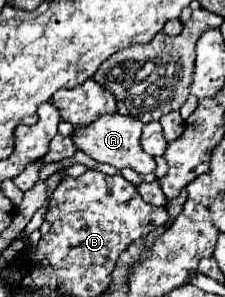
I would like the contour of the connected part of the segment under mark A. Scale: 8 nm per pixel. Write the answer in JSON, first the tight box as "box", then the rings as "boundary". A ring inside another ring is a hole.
{"box":[71,113,155,175],"boundary":[[[105,113],[105,115],[99,115],[91,125],[75,129],[71,133],[71,137],[73,137],[75,147],[79,151],[83,151],[85,155],[89,155],[91,159],[95,159],[99,163],[107,163],[107,165],[111,165],[115,169],[131,167],[133,171],[145,175],[145,173],[155,171],[155,159],[151,155],[147,155],[139,145],[141,129],[143,129],[143,123],[139,119],[119,115],[119,113]]]}

